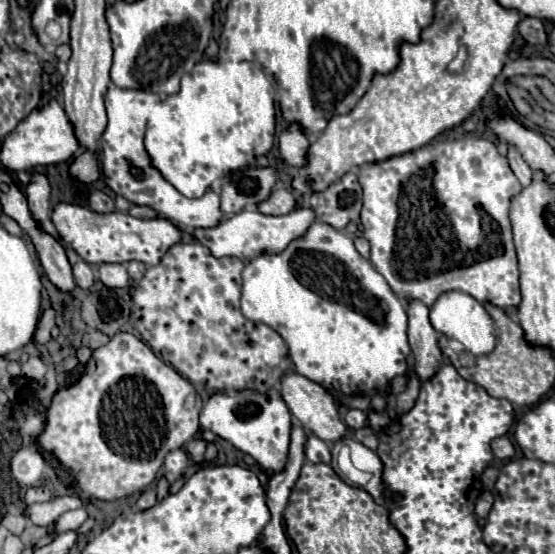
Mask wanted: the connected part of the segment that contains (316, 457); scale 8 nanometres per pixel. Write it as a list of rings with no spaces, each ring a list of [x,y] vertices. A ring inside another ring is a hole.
[[[309,433],[307,441],[305,441],[305,457],[311,463],[331,463],[329,445],[325,441],[321,441],[315,433]]]

